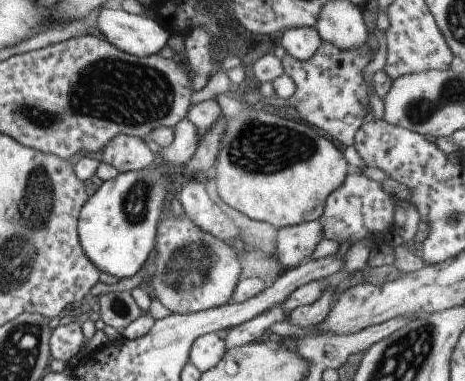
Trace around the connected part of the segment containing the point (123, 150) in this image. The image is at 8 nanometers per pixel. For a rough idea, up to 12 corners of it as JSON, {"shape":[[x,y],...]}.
{"shape":[[113,137],[98,157],[119,174],[157,161],[147,139]]}

